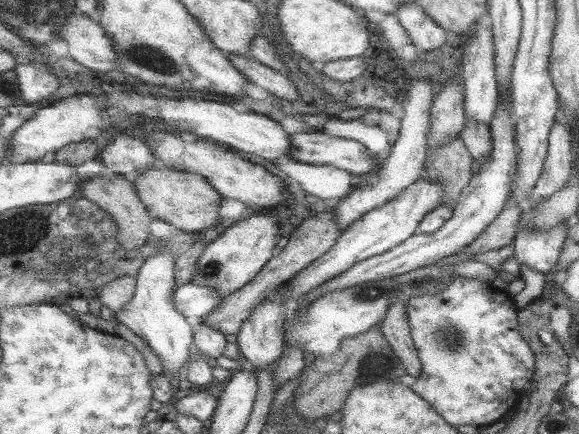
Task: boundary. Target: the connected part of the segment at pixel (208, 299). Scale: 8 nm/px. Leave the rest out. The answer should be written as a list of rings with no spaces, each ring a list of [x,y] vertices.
[[[197,283],[181,285],[175,291],[175,303],[179,305],[179,311],[191,319],[195,329],[201,325],[205,317],[209,317],[223,303],[223,299],[225,297],[221,295],[219,289],[203,287]]]

